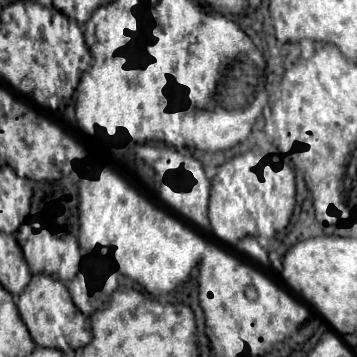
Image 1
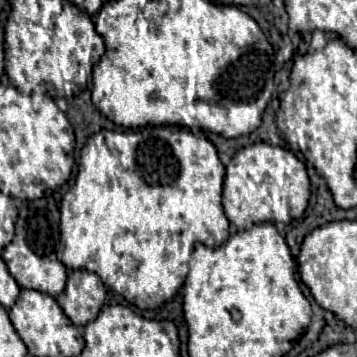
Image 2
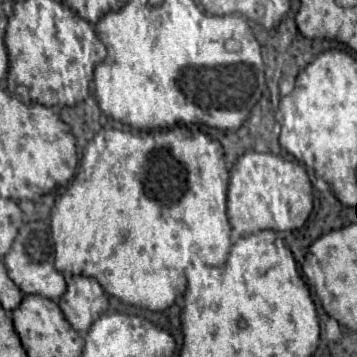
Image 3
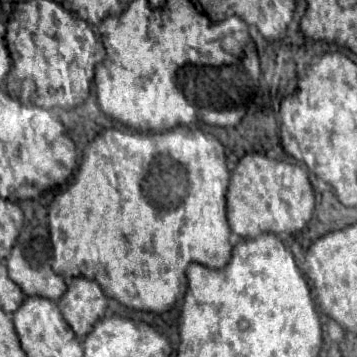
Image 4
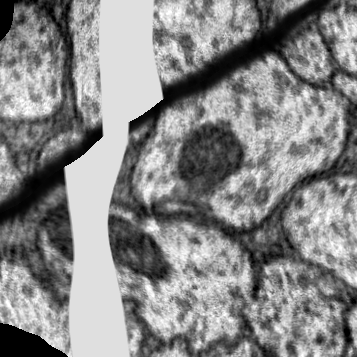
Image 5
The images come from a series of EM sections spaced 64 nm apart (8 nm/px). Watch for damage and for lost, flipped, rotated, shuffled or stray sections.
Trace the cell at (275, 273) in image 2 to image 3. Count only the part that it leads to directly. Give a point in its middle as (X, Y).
(247, 325)

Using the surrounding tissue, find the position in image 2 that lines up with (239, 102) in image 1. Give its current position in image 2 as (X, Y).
(250, 90)

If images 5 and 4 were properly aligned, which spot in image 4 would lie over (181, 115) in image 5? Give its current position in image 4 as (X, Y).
(201, 214)

